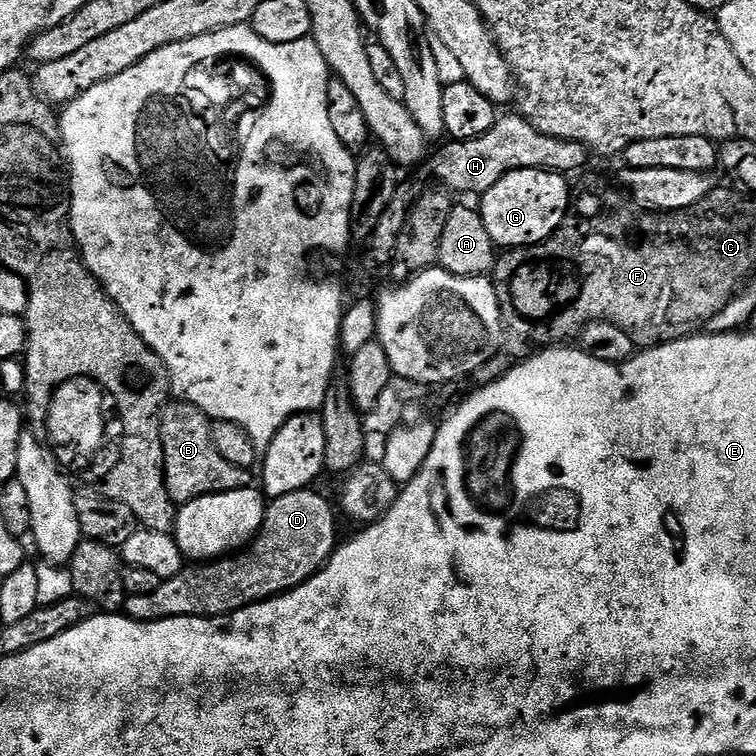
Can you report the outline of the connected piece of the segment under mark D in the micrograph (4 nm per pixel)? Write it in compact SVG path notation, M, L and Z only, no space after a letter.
M310 488L302 491L295 491L294 494L282 495L275 497L271 503L264 509L264 521L259 532L256 533L254 539L243 550L237 551L235 554L229 554L223 558L217 558L211 562L196 562L191 566L186 566L178 574L174 574L174 578L162 580L158 586L158 590L154 590L154 594L138 594L137 596L128 596L124 601L123 611L131 616L134 620L165 620L166 618L182 618L183 616L231 616L233 612L242 610L247 604L254 604L261 600L271 600L273 596L278 596L282 592L288 592L291 588L298 587L302 582L306 582L316 572L323 568L320 563L322 558L329 557L326 555L328 548L336 548L336 524L334 516L329 511L327 500L316 491Z

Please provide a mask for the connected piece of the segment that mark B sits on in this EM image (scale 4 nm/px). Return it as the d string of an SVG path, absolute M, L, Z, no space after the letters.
M183 402L169 403L160 413L160 437L166 490L177 506L194 500L192 484L236 484L246 488L253 483L249 469L230 466L230 462L218 454L218 446L214 446L212 437L212 420L198 406Z

